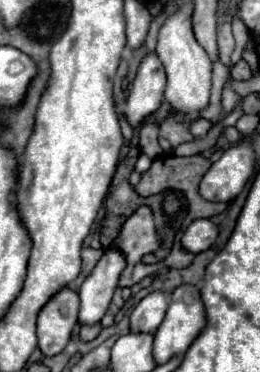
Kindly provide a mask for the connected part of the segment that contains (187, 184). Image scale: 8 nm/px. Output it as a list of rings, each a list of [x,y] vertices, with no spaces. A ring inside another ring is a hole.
[[[159,156],[153,160],[151,168],[147,172],[141,174],[141,182],[135,186],[135,192],[143,198],[147,196],[153,196],[153,194],[161,194],[161,192],[179,192],[185,202],[187,202],[187,214],[185,214],[185,224],[183,228],[187,228],[193,220],[197,218],[213,218],[217,214],[221,214],[227,204],[215,204],[215,202],[207,202],[199,196],[199,182],[203,178],[203,174],[209,170],[211,162],[207,158],[201,158],[201,156],[191,156],[191,158],[179,158],[179,156]]]

